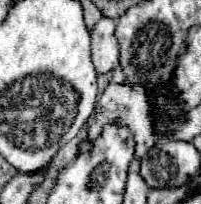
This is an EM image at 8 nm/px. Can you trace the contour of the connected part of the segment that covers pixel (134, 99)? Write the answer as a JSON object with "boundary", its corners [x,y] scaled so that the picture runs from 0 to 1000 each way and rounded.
{"boundary":[[[537,417],[527,426],[527,446],[517,446],[517,466],[498,475],[498,495],[478,505],[478,574],[468,574],[468,603],[448,613],[448,632],[438,632],[438,691],[428,701],[408,701],[398,711],[398,730],[438,730],[448,721],[448,691],[468,691],[468,672],[488,672],[488,652],[507,642],[507,623],[537,603],[537,593],[597,593],[607,613],[627,613],[647,642],[657,642],[657,662],[667,662],[667,681],[677,681],[677,770],[697,779],[756,711],[766,711],[766,691],[786,681],[786,662],[766,652],[766,632],[756,632],[756,564],[746,564],[746,505],[736,505],[736,485],[726,485],[726,446],[697,426],[697,417],[677,417],[677,426],[647,426],[647,417]]]}

